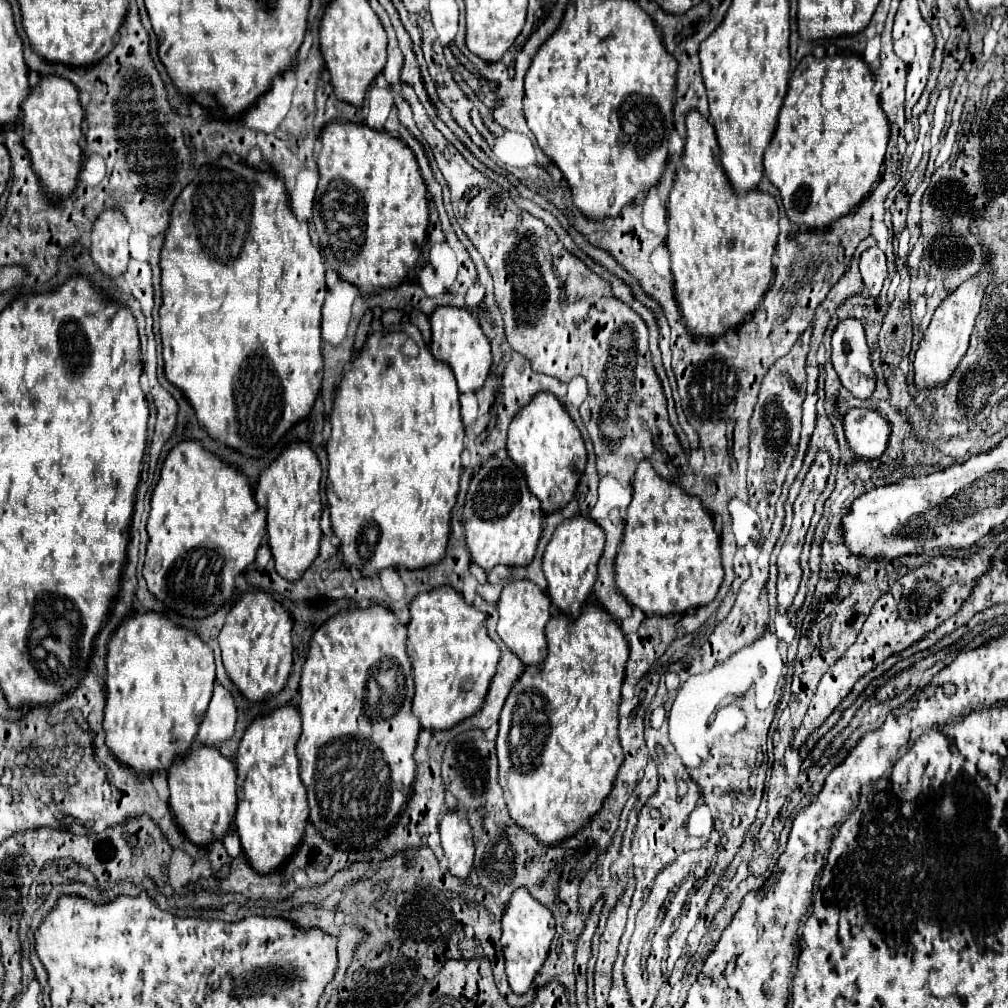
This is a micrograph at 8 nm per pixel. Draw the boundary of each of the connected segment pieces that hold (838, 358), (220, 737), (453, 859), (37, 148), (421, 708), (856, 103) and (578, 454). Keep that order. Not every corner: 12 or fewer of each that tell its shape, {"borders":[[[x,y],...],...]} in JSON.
{"borders":[[[861,320],[839,322],[831,362],[855,398],[875,388],[871,352]],[[215,682],[197,740],[213,746],[235,732],[231,692]],[[457,810],[441,820],[449,872],[467,878],[473,868],[473,830]],[[41,76],[21,104],[23,144],[47,194],[81,166],[77,88]],[[451,586],[409,606],[413,712],[473,716],[499,646]],[[803,56],[763,156],[791,222],[853,212],[889,122],[865,60]],[[553,394],[513,418],[507,454],[543,512],[573,498],[581,432]]]}

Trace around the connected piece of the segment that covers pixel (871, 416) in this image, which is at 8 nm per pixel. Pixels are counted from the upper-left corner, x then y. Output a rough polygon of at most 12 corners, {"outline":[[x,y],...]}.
{"outline":[[853,408],[843,418],[857,458],[875,460],[887,448],[889,422]]}

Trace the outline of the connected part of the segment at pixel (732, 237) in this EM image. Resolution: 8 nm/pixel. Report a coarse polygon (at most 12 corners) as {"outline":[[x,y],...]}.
{"outline":[[685,120],[667,202],[675,296],[717,338],[773,278],[773,196],[729,184]]}

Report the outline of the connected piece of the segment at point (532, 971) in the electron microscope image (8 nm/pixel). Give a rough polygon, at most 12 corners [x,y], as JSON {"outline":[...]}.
{"outline":[[517,888],[501,918],[509,986],[525,994],[555,936],[551,912]]}

